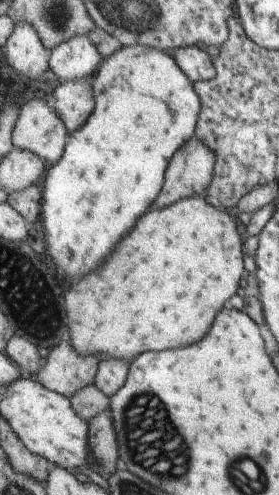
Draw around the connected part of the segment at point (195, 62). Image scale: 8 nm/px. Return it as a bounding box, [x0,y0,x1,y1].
[172,45,217,83]

